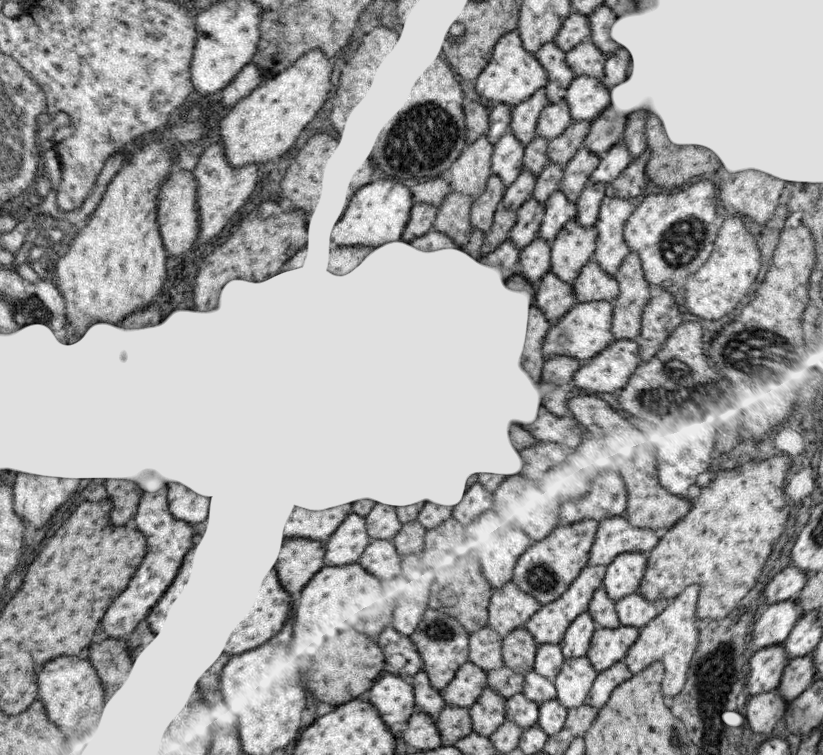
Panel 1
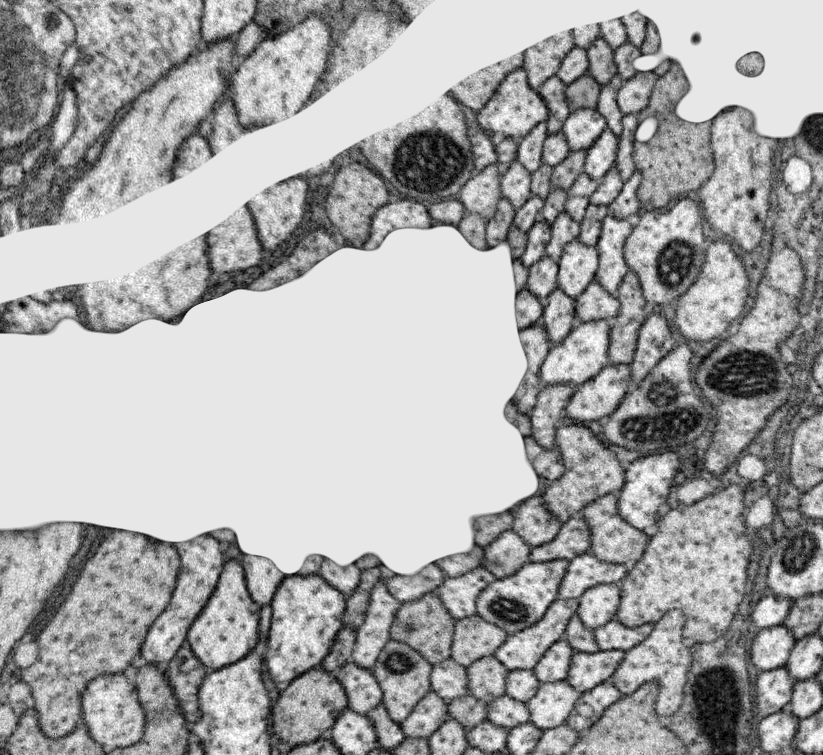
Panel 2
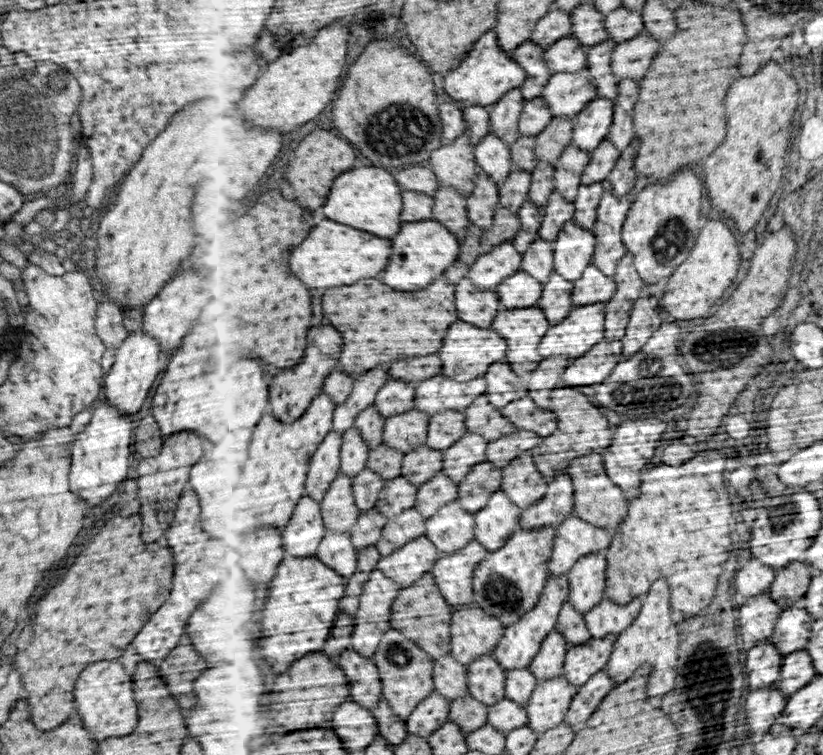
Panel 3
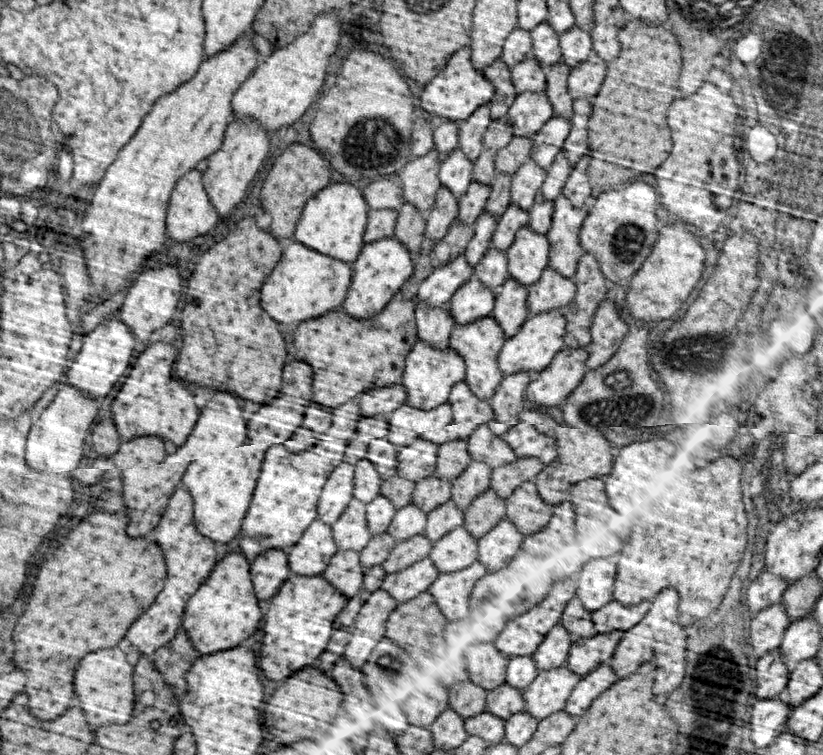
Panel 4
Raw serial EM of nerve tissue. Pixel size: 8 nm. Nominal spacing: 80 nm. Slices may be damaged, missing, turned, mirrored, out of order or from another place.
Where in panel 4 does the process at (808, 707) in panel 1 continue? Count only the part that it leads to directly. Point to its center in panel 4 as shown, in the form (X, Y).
(809, 720)

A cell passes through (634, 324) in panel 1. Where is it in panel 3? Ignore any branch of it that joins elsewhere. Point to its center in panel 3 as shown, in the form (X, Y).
(628, 286)

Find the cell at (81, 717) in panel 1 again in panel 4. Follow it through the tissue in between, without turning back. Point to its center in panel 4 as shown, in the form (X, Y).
(105, 684)

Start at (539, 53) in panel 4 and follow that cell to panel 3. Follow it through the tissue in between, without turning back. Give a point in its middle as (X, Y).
(588, 22)

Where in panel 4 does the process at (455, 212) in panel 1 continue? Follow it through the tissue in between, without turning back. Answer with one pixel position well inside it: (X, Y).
(409, 227)

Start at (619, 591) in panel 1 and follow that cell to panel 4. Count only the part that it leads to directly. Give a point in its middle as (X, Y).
(594, 583)

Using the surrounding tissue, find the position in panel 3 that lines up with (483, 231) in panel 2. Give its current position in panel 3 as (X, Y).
(469, 203)

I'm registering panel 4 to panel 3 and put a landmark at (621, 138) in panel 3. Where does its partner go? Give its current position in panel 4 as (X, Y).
(581, 148)

